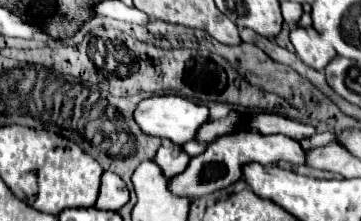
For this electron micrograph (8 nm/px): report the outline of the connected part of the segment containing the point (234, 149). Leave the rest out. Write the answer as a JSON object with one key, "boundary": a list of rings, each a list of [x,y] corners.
{"boundary":[[[250,130],[250,132],[236,132],[236,134],[228,134],[228,136],[222,136],[214,142],[210,142],[210,146],[206,146],[204,154],[200,156],[194,156],[188,164],[188,168],[170,178],[170,186],[174,188],[174,192],[178,192],[180,196],[190,196],[192,200],[194,198],[200,198],[200,196],[206,196],[206,194],[212,194],[216,190],[222,190],[234,182],[238,182],[242,178],[242,168],[246,164],[252,164],[252,162],[258,162],[258,164],[276,164],[280,160],[288,160],[292,164],[302,164],[302,146],[300,142],[288,138],[288,136],[282,136],[282,134],[272,134],[272,136],[264,136],[260,134],[258,130]]]}

